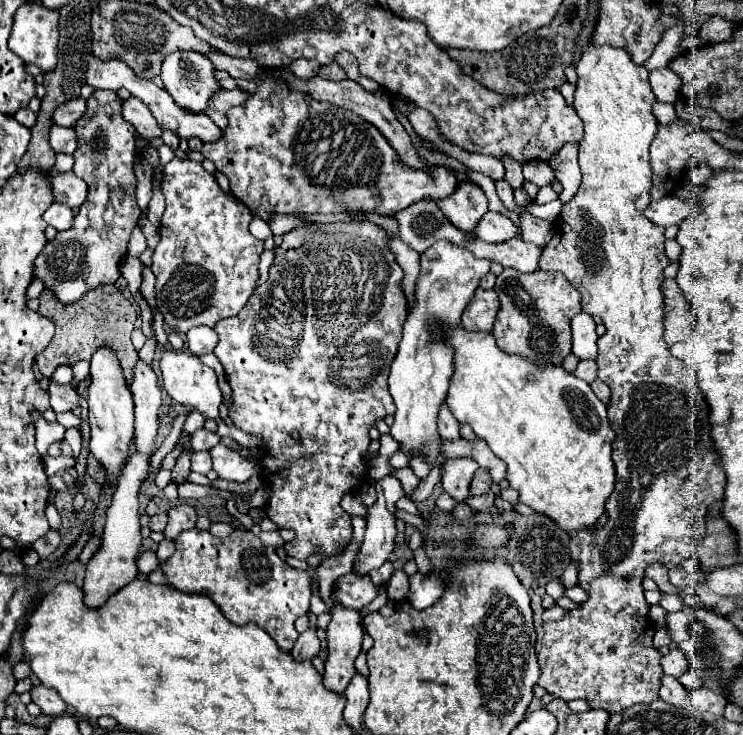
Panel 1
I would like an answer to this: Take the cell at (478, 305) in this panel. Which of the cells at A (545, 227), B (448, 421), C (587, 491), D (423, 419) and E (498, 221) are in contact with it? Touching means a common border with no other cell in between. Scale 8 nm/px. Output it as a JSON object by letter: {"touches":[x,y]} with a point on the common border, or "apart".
{"A":"apart","B":"apart","C":{"touches":[474,331]},"D":{"touches":[466,305]},"E":"apart"}

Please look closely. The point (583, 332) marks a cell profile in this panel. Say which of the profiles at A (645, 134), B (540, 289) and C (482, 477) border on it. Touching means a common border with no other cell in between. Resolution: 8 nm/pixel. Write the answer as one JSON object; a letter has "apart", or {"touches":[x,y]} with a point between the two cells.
{"A":{"touches":[597,348]},"B":{"touches":[571,330]},"C":"apart"}

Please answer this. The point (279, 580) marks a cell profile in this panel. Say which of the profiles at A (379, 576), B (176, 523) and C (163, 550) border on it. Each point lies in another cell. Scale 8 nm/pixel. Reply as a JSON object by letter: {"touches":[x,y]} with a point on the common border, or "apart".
{"A":"apart","B":{"touches":[183,531]},"C":{"touches":[172,555]}}

